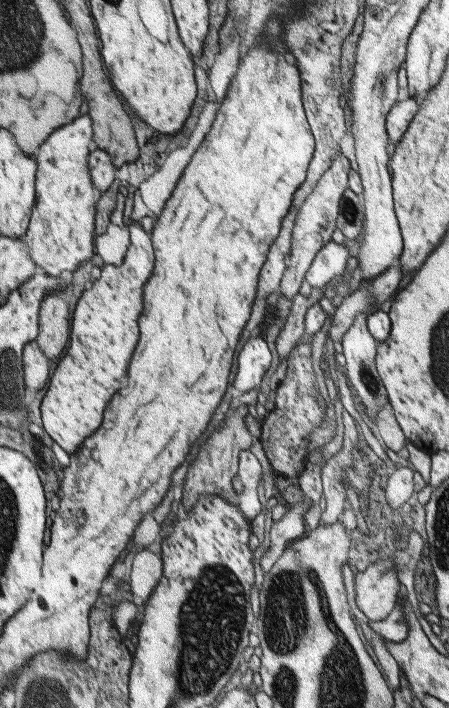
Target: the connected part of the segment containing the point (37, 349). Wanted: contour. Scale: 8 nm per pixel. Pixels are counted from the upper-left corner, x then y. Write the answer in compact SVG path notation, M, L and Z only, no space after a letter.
M32 342L25 350L26 386L30 388L46 388L52 380L52 360L44 354L38 342Z

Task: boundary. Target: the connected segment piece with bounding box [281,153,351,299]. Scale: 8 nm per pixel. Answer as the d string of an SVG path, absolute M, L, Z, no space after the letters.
M342 153L337 154L332 161L332 166L322 175L312 194L299 208L292 230L291 253L287 258L287 269L281 286L281 291L286 298L293 299L298 294L306 271L310 268L316 254L332 240L332 232L337 228L340 199L348 189L350 171L350 161Z

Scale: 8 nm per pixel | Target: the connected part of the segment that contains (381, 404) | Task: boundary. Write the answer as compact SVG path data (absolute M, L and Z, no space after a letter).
M362 313L354 319L352 327L348 329L348 333L342 337L342 354L346 358L346 365L344 368L348 370L348 379L350 379L350 384L356 390L358 398L362 400L364 406L366 406L365 418L367 421L374 425L374 420L377 419L377 414L389 404L389 398L387 391L380 380L380 376L377 372L377 366L375 363L375 358L377 354L378 341L376 341L367 328L367 318L368 313Z

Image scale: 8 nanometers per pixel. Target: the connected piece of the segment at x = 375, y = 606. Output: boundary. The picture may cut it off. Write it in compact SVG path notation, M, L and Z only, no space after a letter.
M384 558L355 574L356 604L370 622L384 620L397 605L400 581L395 564Z

